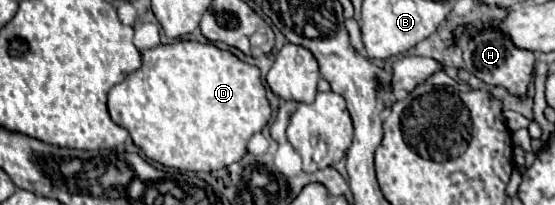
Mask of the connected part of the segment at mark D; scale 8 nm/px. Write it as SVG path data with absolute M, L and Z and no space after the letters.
M176 41L176 43L168 43L168 45L158 45L154 49L148 49L148 51L142 51L142 67L132 71L130 75L126 75L126 79L118 85L114 85L108 93L108 111L110 111L110 117L116 125L124 127L134 145L140 147L144 151L144 155L164 167L174 167L174 169L180 169L180 171L216 171L216 169L222 169L222 167L228 167L236 161L242 159L242 155L246 153L246 143L248 139L254 135L254 131L260 131L268 119L270 119L270 105L268 105L268 99L266 99L266 91L260 83L260 71L258 67L254 65L248 65L244 61L240 61L238 57L234 57L232 53L228 51L220 51L216 45L212 43L198 43L198 41Z

